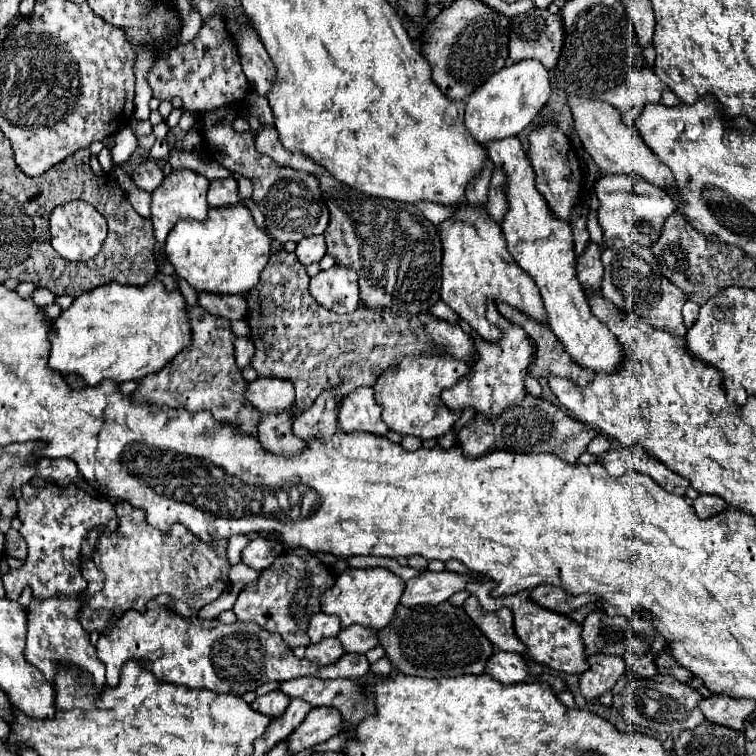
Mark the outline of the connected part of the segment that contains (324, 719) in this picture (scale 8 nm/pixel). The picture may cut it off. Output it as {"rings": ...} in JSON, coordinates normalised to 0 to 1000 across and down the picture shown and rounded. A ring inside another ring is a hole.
{"rings":[[[418,935],[402,951],[402,956],[384,972],[381,988],[386,996],[394,996],[405,988],[434,980],[455,964],[455,954],[447,938],[442,935]]]}

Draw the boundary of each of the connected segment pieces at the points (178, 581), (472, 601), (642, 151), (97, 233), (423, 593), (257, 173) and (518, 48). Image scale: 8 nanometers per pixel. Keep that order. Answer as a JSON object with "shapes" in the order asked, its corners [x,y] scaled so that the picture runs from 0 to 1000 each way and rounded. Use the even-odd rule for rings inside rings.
{"shapes":[[[[193,688],[188,690],[157,692],[156,700],[146,708],[132,708],[124,739],[114,742],[108,761],[114,761],[116,776],[108,790],[106,821],[116,837],[138,837],[153,816],[169,806],[193,808],[193,798],[209,787],[225,787],[228,795],[222,808],[235,813],[259,813],[265,803],[288,792],[299,776],[304,745],[299,739],[299,716],[257,718],[254,726],[243,724],[243,713],[235,697],[225,702],[209,702]],[[177,702],[188,702],[188,718],[177,713]]],[[[622,787],[616,792],[616,798],[611,800],[616,806],[616,811],[622,813],[622,819],[627,819],[627,824],[632,827],[632,832],[664,861],[677,861],[677,864],[688,864],[693,866],[696,858],[690,856],[690,851],[685,848],[685,843],[680,840],[680,829],[677,829],[677,808],[672,803],[664,803],[653,811],[643,808],[635,803],[632,790]]],[[[751,128],[751,136],[759,152],[759,171],[767,179],[772,197],[780,202],[780,208],[786,210],[786,216],[794,221],[799,231],[844,229],[847,234],[852,234],[857,242],[865,242],[868,247],[876,247],[876,250],[894,247],[889,226],[878,216],[870,216],[870,208],[854,194],[854,189],[844,179],[844,171],[823,163],[823,155],[817,152],[817,147],[812,147],[812,142],[802,136],[791,136],[791,134],[754,131],[754,128]]],[[[98,263],[90,266],[79,274],[74,274],[66,284],[66,321],[74,329],[77,337],[82,337],[90,345],[119,345],[130,337],[135,319],[140,316],[143,308],[143,298],[140,290],[114,266],[108,263]]],[[[563,755],[550,766],[537,771],[537,782],[529,792],[532,800],[556,800],[556,798],[585,798],[595,792],[601,784],[616,779],[624,769],[646,769],[643,761],[635,758],[601,758],[601,755]]],[[[296,139],[280,147],[270,147],[265,152],[265,176],[278,179],[280,173],[280,208],[299,221],[304,229],[315,229],[333,239],[336,245],[336,269],[344,274],[344,279],[352,287],[352,303],[354,308],[378,321],[389,319],[394,321],[402,313],[423,311],[429,308],[434,298],[434,276],[426,269],[423,253],[421,253],[421,237],[410,229],[399,229],[384,221],[370,221],[352,205],[344,205],[336,192],[336,176],[315,176],[310,173],[307,163],[315,155],[315,139]]],[[[701,12],[675,28],[675,54],[672,78],[677,83],[693,78],[709,78],[722,91],[730,91],[738,67],[743,65],[743,25],[730,20],[725,12]]]]}

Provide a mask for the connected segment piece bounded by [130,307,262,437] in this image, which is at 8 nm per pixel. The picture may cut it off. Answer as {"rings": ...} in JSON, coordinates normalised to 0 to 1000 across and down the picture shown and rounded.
{"rings":[[[249,406],[246,417],[251,422],[251,462],[241,462],[220,485],[193,496],[183,504],[183,512],[172,522],[183,533],[220,536],[230,541],[246,541],[262,546],[267,541],[280,544],[283,554],[296,562],[310,562],[317,575],[341,578],[344,544],[325,528],[328,504],[320,499],[317,488],[310,480],[310,448],[312,443],[304,435],[302,422],[288,422],[272,414],[267,406]]]}

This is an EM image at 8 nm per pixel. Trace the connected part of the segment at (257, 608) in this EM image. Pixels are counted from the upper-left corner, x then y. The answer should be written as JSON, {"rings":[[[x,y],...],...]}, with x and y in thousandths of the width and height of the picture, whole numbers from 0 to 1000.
{"rings":[[[399,726],[394,729],[397,731],[378,729],[354,753],[344,755],[344,769],[325,776],[307,803],[315,821],[336,821],[347,832],[373,840],[384,858],[410,853],[410,845],[405,840],[407,819],[413,811],[426,808],[426,790],[444,771],[439,750],[426,747],[410,731],[399,731]]]}

